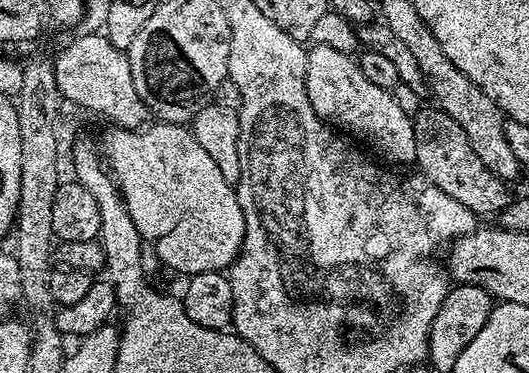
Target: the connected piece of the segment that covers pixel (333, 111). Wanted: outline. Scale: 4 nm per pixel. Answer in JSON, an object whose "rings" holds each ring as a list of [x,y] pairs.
{"rings":[[[312,45],[307,50],[307,55],[306,91],[310,107],[314,107],[314,111],[323,121],[353,138],[361,137],[356,139],[365,146],[373,145],[385,162],[395,163],[400,167],[407,166],[404,165],[407,161],[415,162],[416,140],[412,117],[402,111],[402,107],[398,107],[389,90],[370,83],[370,79],[362,75],[359,64],[349,54],[334,47]]]}

